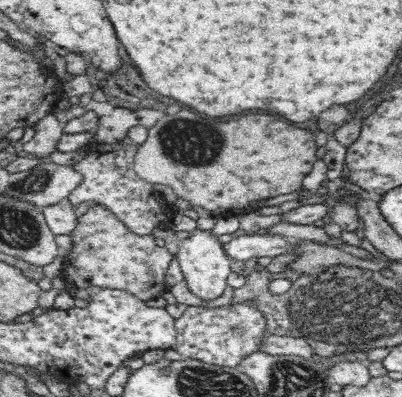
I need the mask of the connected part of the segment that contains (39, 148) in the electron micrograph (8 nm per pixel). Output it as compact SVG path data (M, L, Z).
M51 113L43 117L34 125L36 134L23 145L25 156L48 160L50 155L58 151L58 142L64 135L64 128L60 127L60 121Z

